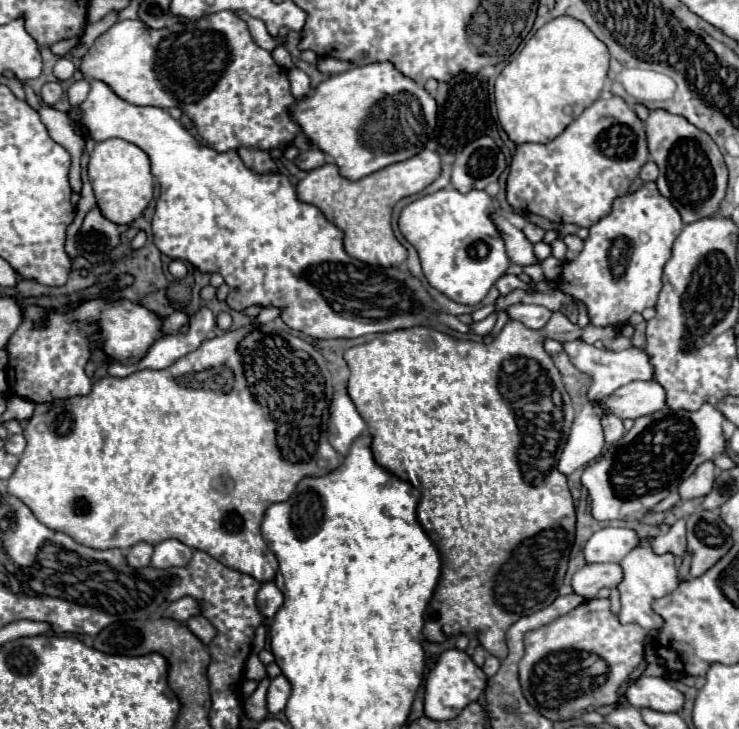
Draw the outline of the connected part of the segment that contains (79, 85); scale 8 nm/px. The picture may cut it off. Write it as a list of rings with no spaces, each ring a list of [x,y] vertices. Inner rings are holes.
[[[88,80],[72,82],[70,88],[68,88],[68,100],[70,100],[70,104],[72,104],[72,106],[78,106],[78,104],[88,96],[88,90],[90,90]]]

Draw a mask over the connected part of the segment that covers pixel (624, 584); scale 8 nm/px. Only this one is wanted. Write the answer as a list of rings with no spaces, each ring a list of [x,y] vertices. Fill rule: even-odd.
[[[642,540],[640,546],[636,546],[622,562],[620,566],[624,568],[624,580],[620,582],[618,590],[620,590],[620,602],[622,602],[622,610],[620,610],[620,622],[628,624],[640,624],[650,636],[656,636],[662,628],[662,616],[658,616],[652,610],[652,602],[656,598],[662,598],[670,592],[674,592],[680,584],[678,580],[678,570],[674,566],[674,556],[672,554],[654,554],[650,544],[650,540]]]

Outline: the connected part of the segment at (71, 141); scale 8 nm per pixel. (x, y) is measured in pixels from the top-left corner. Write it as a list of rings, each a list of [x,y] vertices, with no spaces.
[[[26,86],[26,102],[30,106],[34,106],[40,112],[40,118],[44,122],[44,126],[48,128],[48,134],[52,140],[56,140],[60,146],[64,146],[70,156],[72,156],[72,168],[70,168],[70,186],[72,192],[80,194],[82,188],[82,180],[80,180],[80,156],[84,152],[84,138],[74,130],[74,126],[68,120],[66,112],[60,112],[52,106],[40,106],[38,96],[32,92],[30,86]]]

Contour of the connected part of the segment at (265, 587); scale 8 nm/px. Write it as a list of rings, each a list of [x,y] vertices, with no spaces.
[[[264,582],[264,584],[260,586],[258,596],[256,596],[256,606],[258,606],[258,610],[260,610],[262,616],[272,618],[272,616],[278,612],[278,608],[282,606],[282,602],[284,602],[284,596],[282,596],[282,592],[276,588],[274,582]]]

